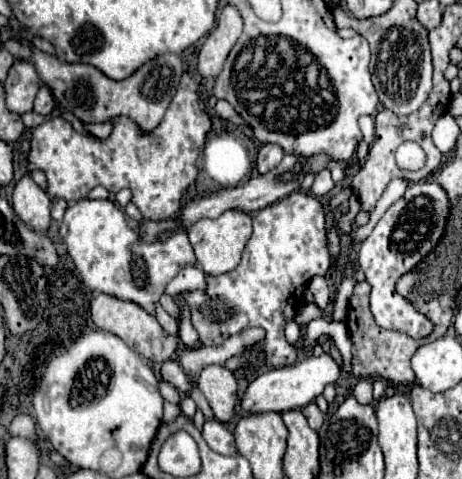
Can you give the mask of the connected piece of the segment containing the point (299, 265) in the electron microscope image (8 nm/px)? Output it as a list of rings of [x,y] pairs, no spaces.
[[[294,191],[292,195],[276,201],[254,217],[254,233],[244,247],[242,263],[218,277],[206,277],[206,291],[192,291],[178,297],[184,307],[190,305],[192,323],[204,345],[220,345],[234,333],[248,327],[264,327],[266,339],[256,345],[272,367],[290,365],[296,361],[298,351],[284,337],[284,325],[294,319],[296,311],[304,305],[306,281],[314,275],[326,275],[330,269],[330,253],[326,247],[326,221],[322,203],[306,193]]]

